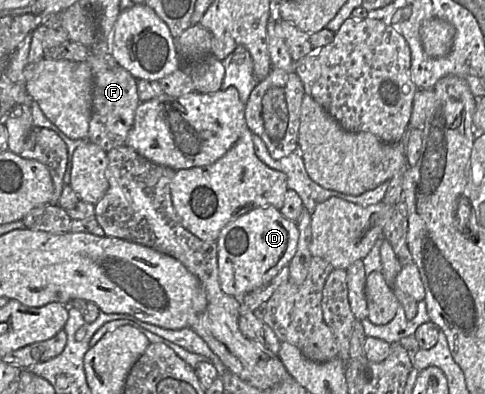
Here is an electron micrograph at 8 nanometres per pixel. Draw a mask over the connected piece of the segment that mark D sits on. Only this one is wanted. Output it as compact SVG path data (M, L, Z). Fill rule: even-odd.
M273 206L250 210L224 226L217 243L218 278L222 291L241 298L267 284L294 257L299 240L299 229Z

